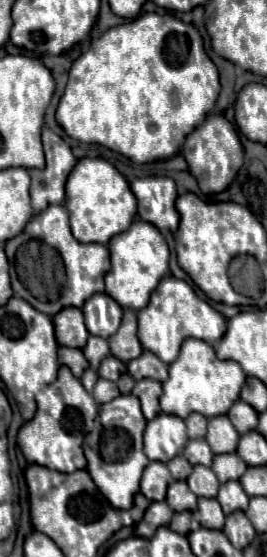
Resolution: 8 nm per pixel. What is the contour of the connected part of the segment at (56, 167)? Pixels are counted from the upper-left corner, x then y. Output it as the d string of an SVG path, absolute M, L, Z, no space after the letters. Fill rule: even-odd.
M47 126L43 128L43 150L47 166L43 170L29 170L31 206L35 212L41 212L51 204L63 204L65 180L77 162L69 144Z

